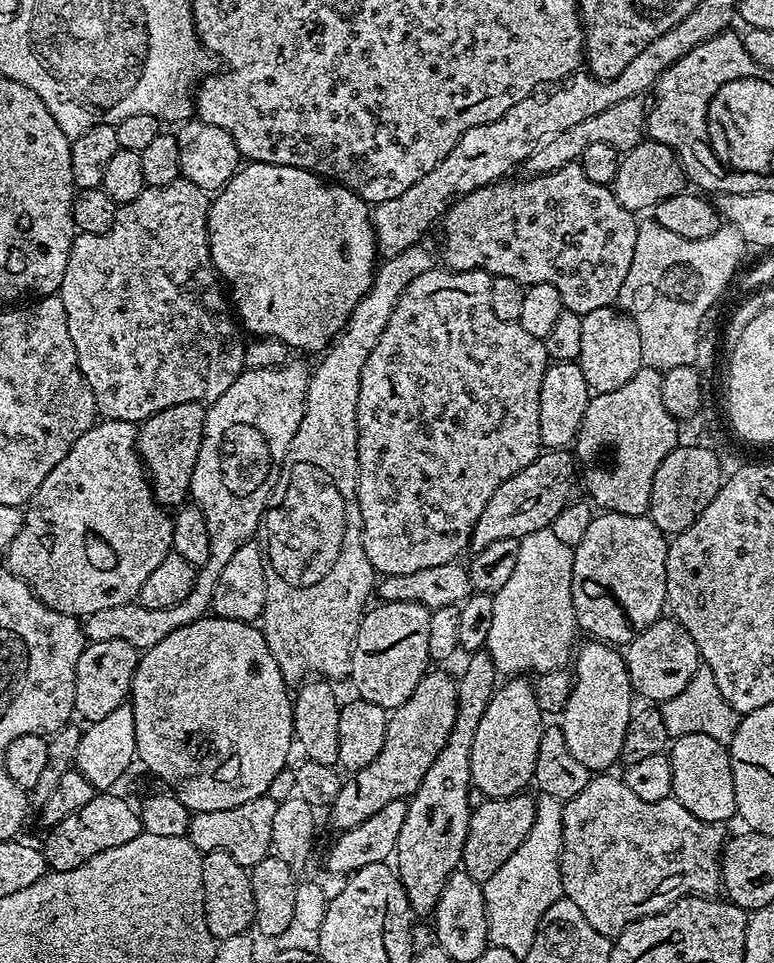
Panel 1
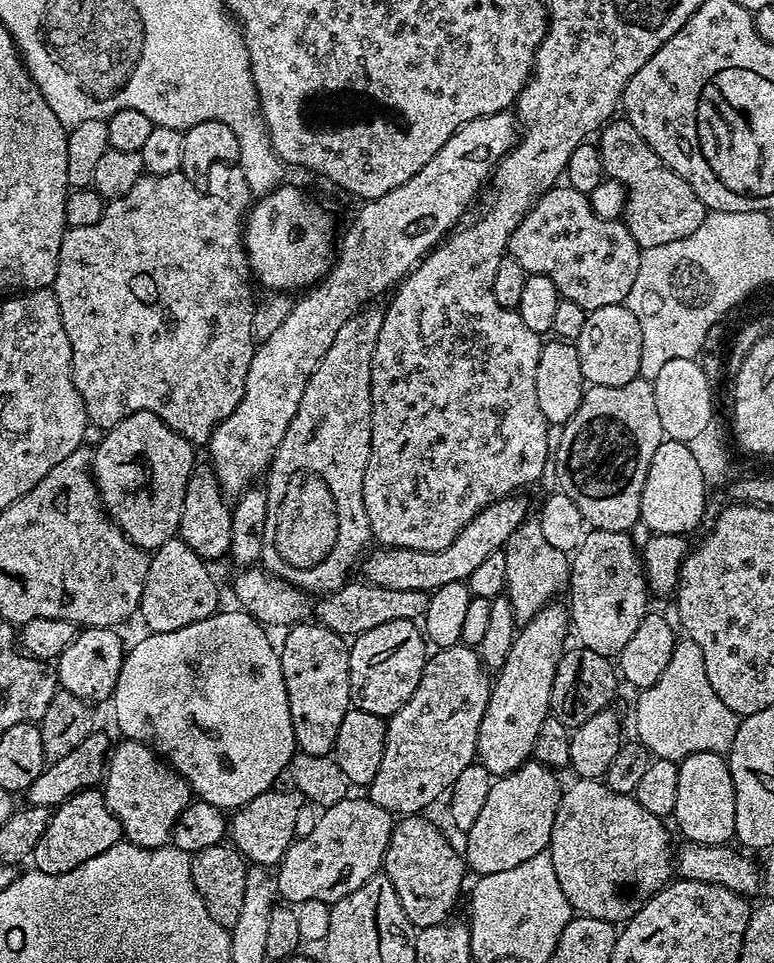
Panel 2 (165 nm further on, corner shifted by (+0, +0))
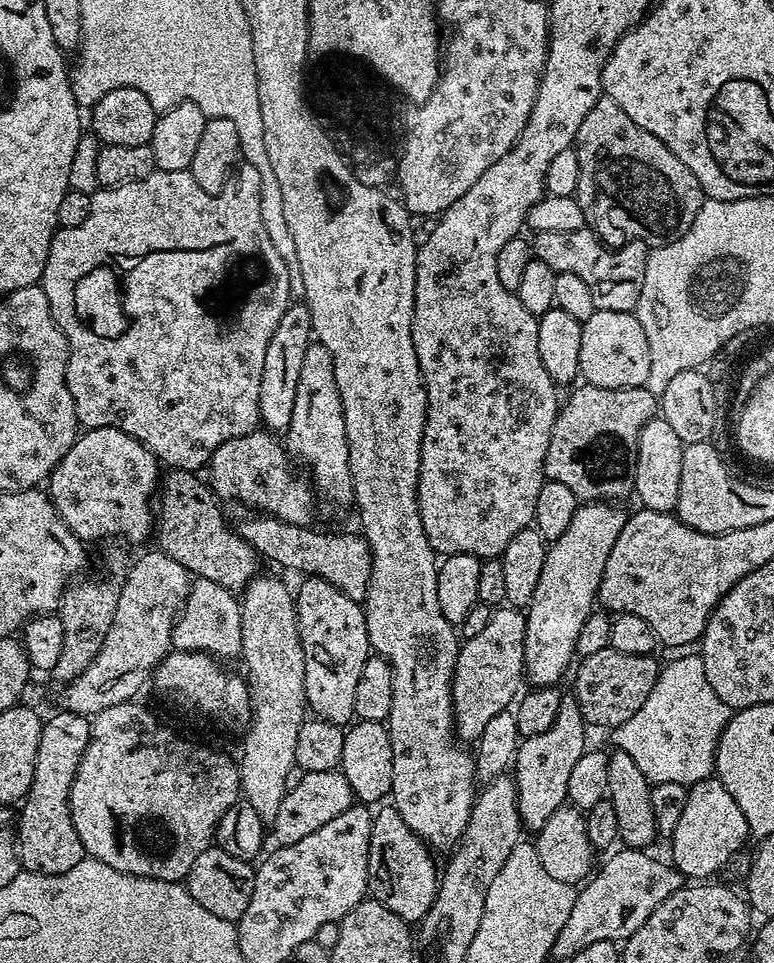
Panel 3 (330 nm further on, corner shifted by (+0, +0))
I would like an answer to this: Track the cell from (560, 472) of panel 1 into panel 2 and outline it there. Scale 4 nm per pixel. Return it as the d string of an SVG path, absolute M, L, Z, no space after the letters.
M520 494L504 496L501 500L495 500L490 506L483 508L465 526L462 534L458 534L458 538L454 538L454 542L446 546L446 550L427 552L380 546L375 549L377 552L369 551L362 560L363 579L367 583L386 586L392 590L416 589L429 594L450 582L467 581L468 576L474 574L474 569L492 552L501 551L509 538L515 534L516 528L529 519L528 504L522 497Z

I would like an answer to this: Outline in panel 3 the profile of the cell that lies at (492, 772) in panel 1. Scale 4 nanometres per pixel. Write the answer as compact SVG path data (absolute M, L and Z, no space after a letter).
M584 502L577 507L564 533L547 545L542 574L524 617L524 674L529 685L559 685L564 671L573 667L578 630L586 626L586 618L597 607L606 558L610 558L610 549L622 534L625 519L626 512L615 503Z

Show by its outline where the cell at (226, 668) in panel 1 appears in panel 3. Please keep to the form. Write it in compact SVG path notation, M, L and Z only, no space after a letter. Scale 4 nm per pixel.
M169 651L154 673L154 685L168 700L176 704L185 704L212 720L225 720L236 724L239 720L247 721L252 714L252 693L247 679L243 675L235 676L232 672L220 669L221 661L206 652Z

